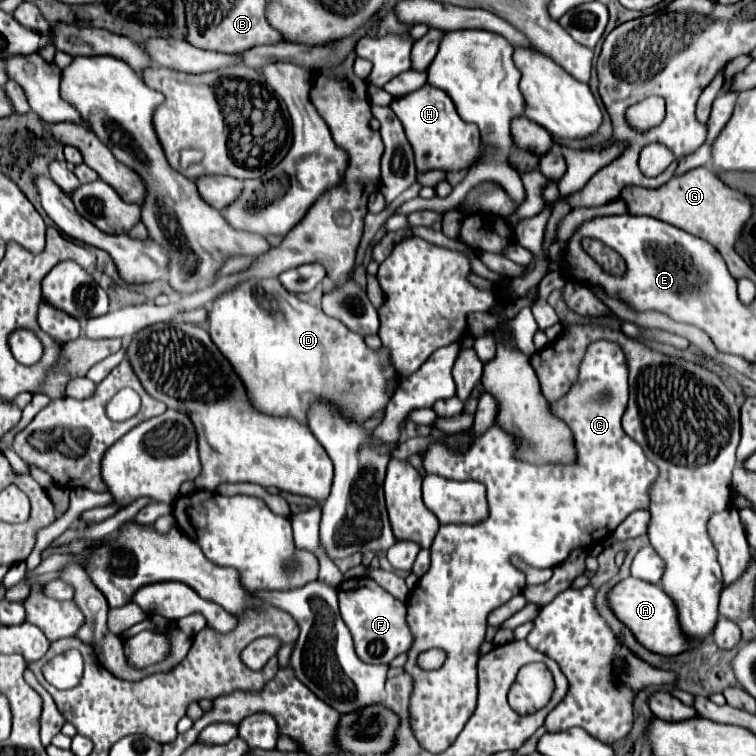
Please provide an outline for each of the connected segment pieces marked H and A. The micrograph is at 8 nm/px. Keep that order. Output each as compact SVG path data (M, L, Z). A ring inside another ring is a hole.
M424 84L420 90L410 92L398 100L392 100L390 108L398 116L398 120L404 126L406 138L412 144L412 150L416 154L416 168L418 170L462 170L474 164L474 160L480 154L480 132L478 126L464 122L454 102L446 92L440 88L434 88L430 84Z
M626 578L620 584L616 584L608 596L608 602L618 616L638 638L642 646L646 646L652 652L664 654L664 656L674 656L690 650L692 640L684 634L680 622L678 622L678 608L674 600L662 590L658 584L650 584L638 578Z

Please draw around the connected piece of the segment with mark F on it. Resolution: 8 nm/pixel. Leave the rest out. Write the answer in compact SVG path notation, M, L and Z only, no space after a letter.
M362 576L342 582L338 590L338 600L342 620L352 632L356 654L358 658L362 658L362 662L368 664L392 662L398 654L408 652L410 646L414 644L414 636L410 634L410 628L406 624L406 604L388 594L372 578Z

